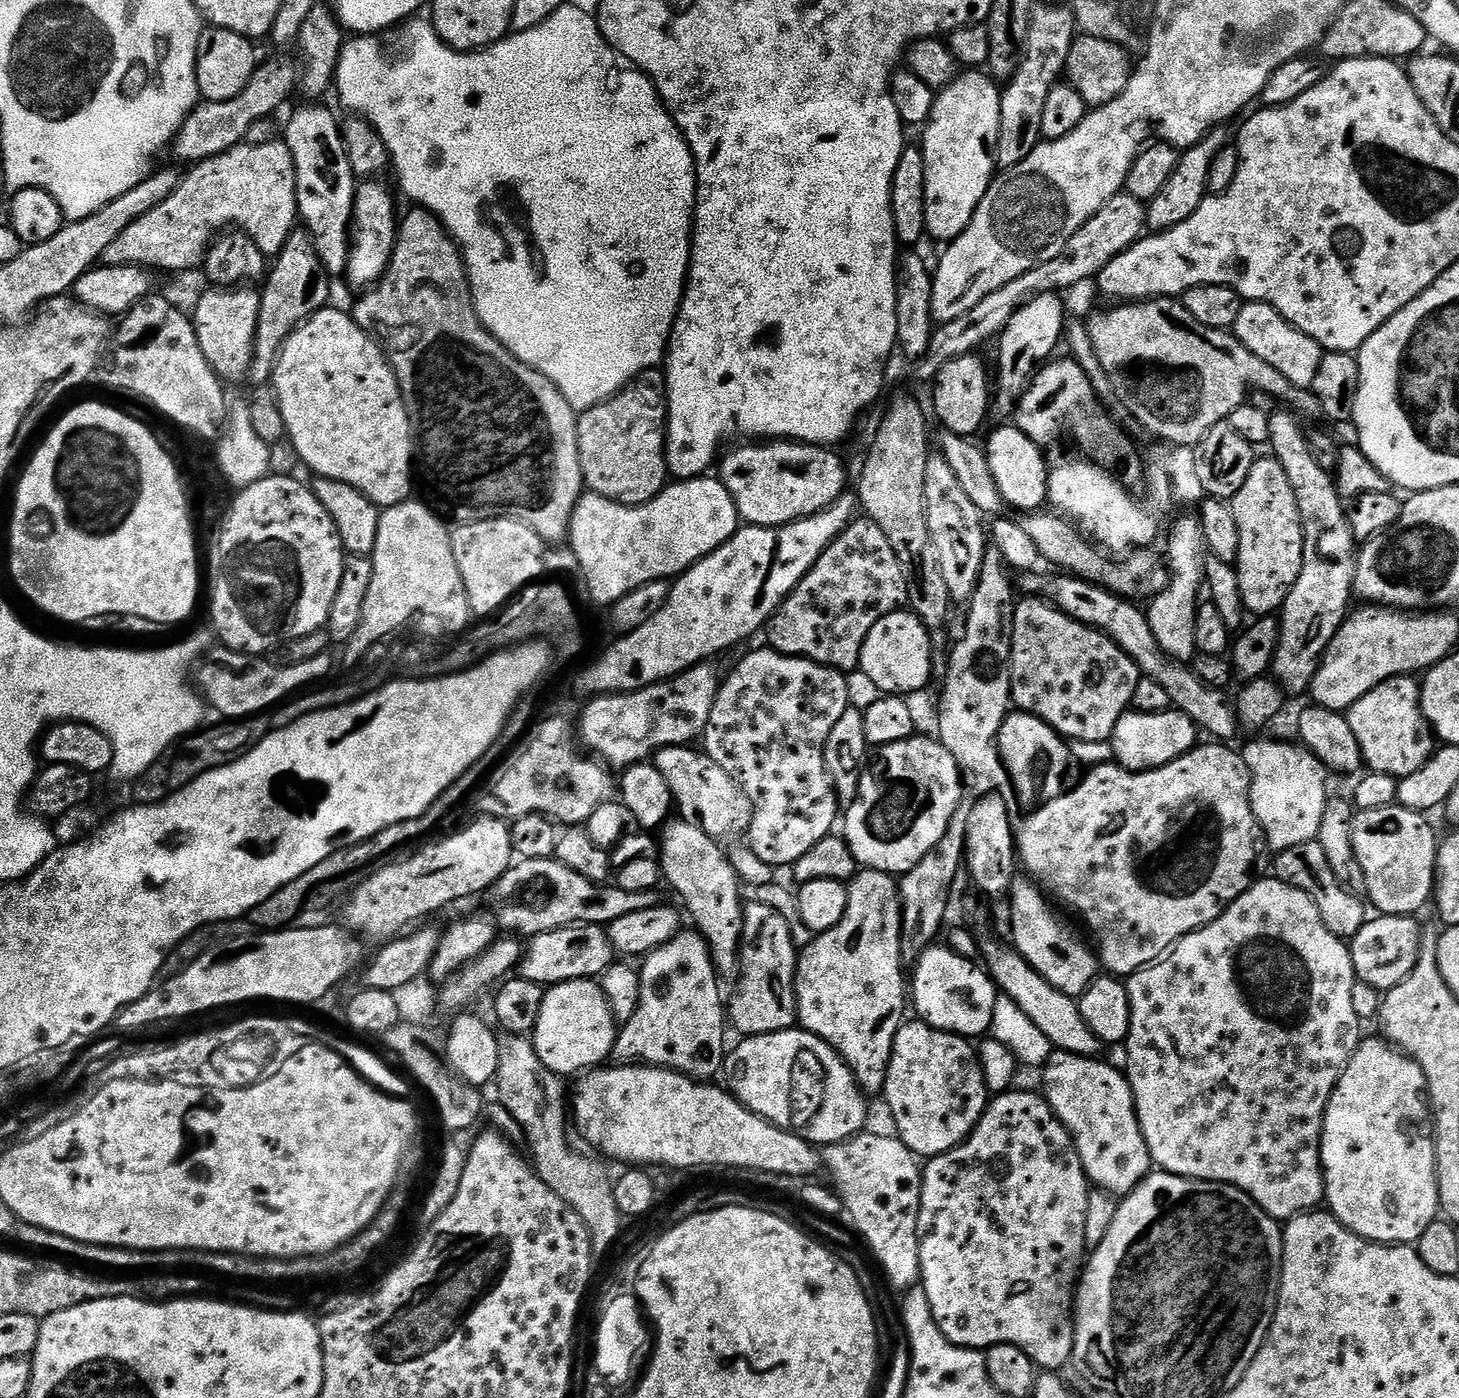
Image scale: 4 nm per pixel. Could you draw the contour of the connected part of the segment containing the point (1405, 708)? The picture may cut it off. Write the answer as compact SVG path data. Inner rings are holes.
M1411 675L1390 678L1374 686L1374 690L1370 690L1362 698L1358 698L1358 702L1354 702L1354 706L1346 713L1350 730L1353 731L1354 738L1360 747L1363 763L1371 771L1403 778L1414 774L1414 770L1421 768L1432 757L1433 741L1420 740L1420 731L1425 731L1426 721L1424 712L1420 709L1420 684L1412 680L1415 679Z

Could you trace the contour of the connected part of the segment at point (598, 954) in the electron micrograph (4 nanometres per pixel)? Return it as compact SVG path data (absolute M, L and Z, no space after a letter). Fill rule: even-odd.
M578 924L550 930L531 937L527 944L518 965L519 979L529 980L541 986L565 984L568 980L598 978L614 962L608 933L599 924Z

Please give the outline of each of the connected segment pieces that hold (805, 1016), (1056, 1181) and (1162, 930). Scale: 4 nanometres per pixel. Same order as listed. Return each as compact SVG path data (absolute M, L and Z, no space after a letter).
M869 870L857 871L847 885L848 901L842 922L819 933L813 939L816 941L799 953L794 981L796 1018L799 1027L825 1040L844 1059L865 1093L880 1094L884 1091L894 1038L905 1019L906 972L900 959L900 889L891 875Z
M1009 1090L993 1095L989 1099L988 1109L982 1114L973 1132L957 1148L931 1157L923 1165L921 1206L917 1218L917 1234L920 1241L919 1283L926 1290L926 1298L930 1298L934 1322L938 1322L942 1334L946 1334L950 1343L956 1344L959 1348L977 1350L987 1350L995 1344L1013 1344L1035 1362L1037 1369L1060 1370L1063 1364L1067 1365L1071 1361L1074 1350L1074 1297L1086 1263L1086 1198L1090 1191L1090 1181L1078 1158L1072 1136L1053 1114L1048 1101L1037 1093L1035 1096L1032 1092L1016 1091Z
M1220 742L1208 743L1212 744L1201 743L1190 749L1185 756L1179 756L1174 762L1161 768L1153 768L1150 772L1128 772L1115 762L1100 764L1085 774L1084 781L1077 788L1069 787L1061 791L1055 799L1045 801L1041 805L1042 808L1037 807L1032 810L1037 812L1030 813L1021 824L1019 821L1015 825L1014 835L1019 867L1023 871L1025 868L1029 872L1025 873L1032 883L1043 889L1057 905L1065 904L1070 911L1077 912L1084 919L1084 924L1092 935L1091 943L1094 945L1099 967L1109 976L1127 978L1133 972L1156 963L1183 936L1197 932L1199 928L1205 928L1207 924L1217 920L1248 889L1248 885L1253 883L1252 867L1256 864L1255 854L1236 852L1236 848L1248 848L1262 836L1260 823L1252 812L1252 777L1248 774L1243 755L1237 749L1235 752L1232 746L1225 746Z

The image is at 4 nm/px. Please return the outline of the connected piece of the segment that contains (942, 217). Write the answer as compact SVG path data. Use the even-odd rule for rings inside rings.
M968 70L957 75L950 86L936 93L936 101L928 123L923 125L924 144L924 226L929 237L951 242L957 240L970 226L974 218L974 210L982 202L986 190L991 186L996 167L996 147L998 146L998 130L1000 129L1000 93L997 81L980 70Z

